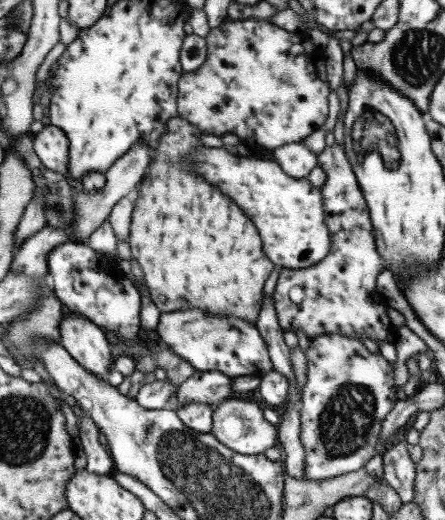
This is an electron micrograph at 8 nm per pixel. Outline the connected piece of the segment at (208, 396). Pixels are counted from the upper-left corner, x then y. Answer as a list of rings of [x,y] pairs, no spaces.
[[[199,371],[186,379],[177,390],[178,407],[195,402],[217,407],[232,397],[231,385],[235,377],[226,376],[222,371]]]

